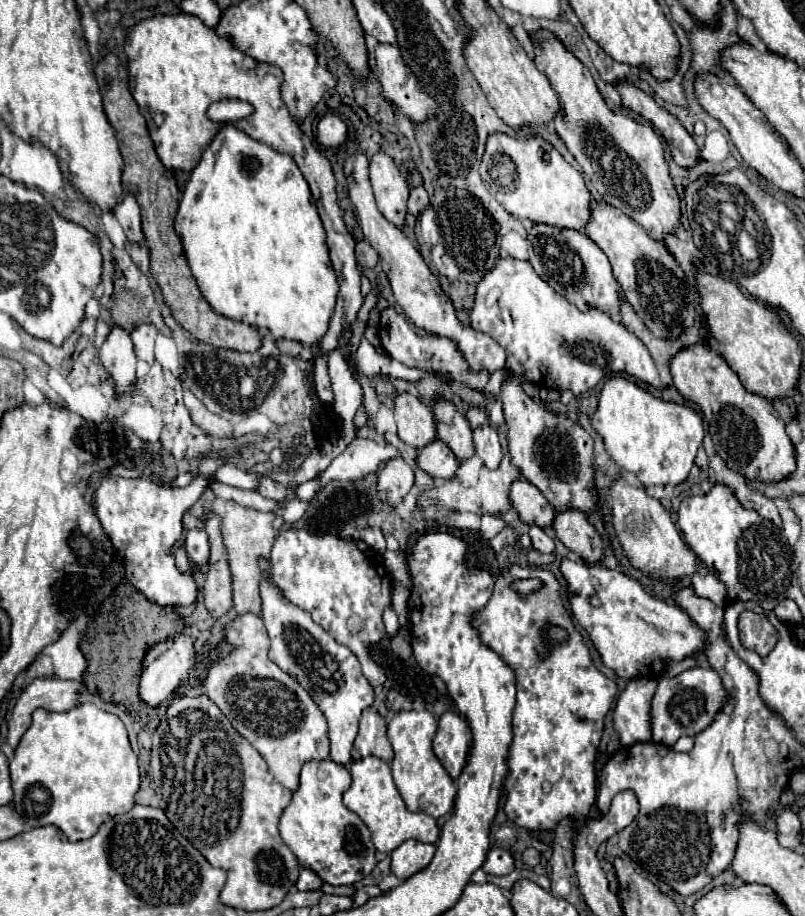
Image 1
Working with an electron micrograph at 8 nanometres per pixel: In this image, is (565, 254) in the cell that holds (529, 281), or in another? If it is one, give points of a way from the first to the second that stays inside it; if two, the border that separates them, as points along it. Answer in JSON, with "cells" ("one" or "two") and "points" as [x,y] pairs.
{"cells":"two","points":[[528,260],[535,269],[535,272],[542,279],[545,279],[545,282],[548,282],[549,286],[552,286],[559,294]]}

